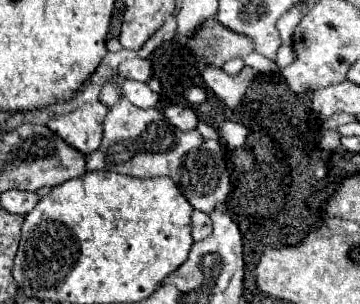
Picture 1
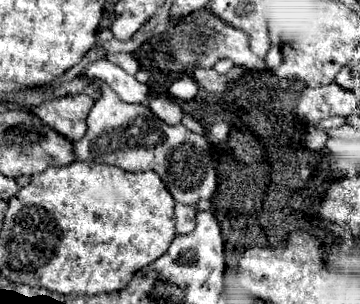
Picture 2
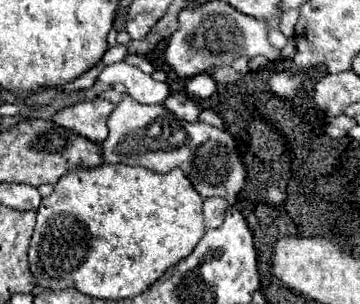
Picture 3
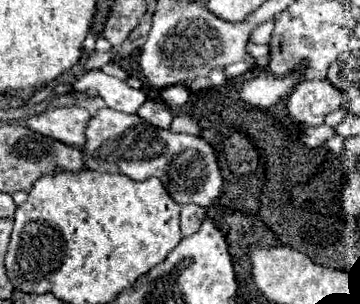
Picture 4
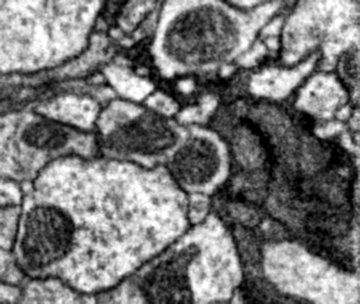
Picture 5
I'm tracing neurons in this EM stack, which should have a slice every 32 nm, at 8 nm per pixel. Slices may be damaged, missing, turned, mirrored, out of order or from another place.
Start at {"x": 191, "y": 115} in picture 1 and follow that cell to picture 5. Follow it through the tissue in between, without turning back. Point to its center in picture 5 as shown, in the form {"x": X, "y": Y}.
{"x": 162, "y": 103}

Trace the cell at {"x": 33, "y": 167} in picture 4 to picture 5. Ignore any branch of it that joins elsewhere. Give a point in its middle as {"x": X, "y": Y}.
{"x": 16, "y": 146}

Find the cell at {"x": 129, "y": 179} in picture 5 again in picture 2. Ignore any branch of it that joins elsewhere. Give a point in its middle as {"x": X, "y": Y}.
{"x": 86, "y": 229}

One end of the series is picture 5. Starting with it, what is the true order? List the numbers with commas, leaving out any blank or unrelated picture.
5, 4, 3, 2, 1

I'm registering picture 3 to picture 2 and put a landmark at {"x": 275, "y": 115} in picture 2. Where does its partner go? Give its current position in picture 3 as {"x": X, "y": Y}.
{"x": 295, "y": 104}

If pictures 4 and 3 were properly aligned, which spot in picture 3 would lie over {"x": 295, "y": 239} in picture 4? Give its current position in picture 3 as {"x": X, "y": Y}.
{"x": 320, "y": 231}

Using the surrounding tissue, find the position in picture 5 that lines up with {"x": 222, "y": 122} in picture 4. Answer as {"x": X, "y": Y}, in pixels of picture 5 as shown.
{"x": 231, "y": 112}

